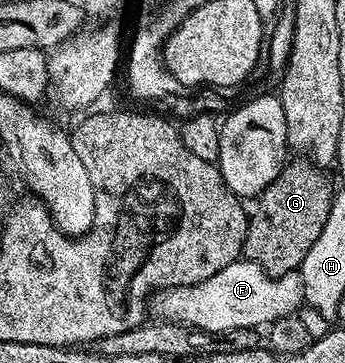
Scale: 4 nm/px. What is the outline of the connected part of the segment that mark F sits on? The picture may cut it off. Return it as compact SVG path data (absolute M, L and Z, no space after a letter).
M241 258L234 263L223 267L218 274L212 275L204 283L191 284L188 287L167 289L153 297L157 308L162 312L161 317L167 321L177 322L190 328L219 334L228 333L234 329L257 328L266 322L292 316L303 305L305 296L305 282L302 280L299 269L283 272L278 275L269 274L265 265L259 261Z

